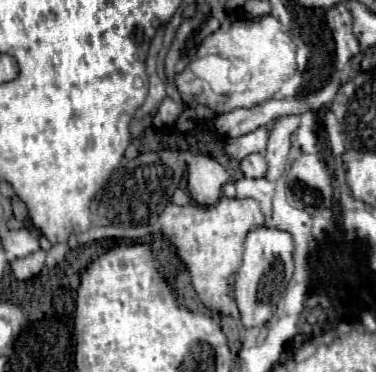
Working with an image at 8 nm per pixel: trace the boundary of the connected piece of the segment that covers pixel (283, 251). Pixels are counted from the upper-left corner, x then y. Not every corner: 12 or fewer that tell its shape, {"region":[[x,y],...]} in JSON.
{"region":[[273,225],[243,241],[235,303],[263,325],[293,277],[295,243]]}

